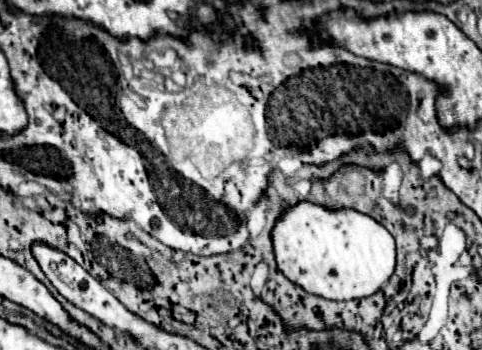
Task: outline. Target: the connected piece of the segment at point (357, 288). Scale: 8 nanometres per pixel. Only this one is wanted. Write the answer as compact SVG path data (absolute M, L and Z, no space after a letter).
M299 202L273 228L273 248L279 270L311 294L329 300L353 300L375 294L395 270L395 240L373 218L355 212L331 212Z

